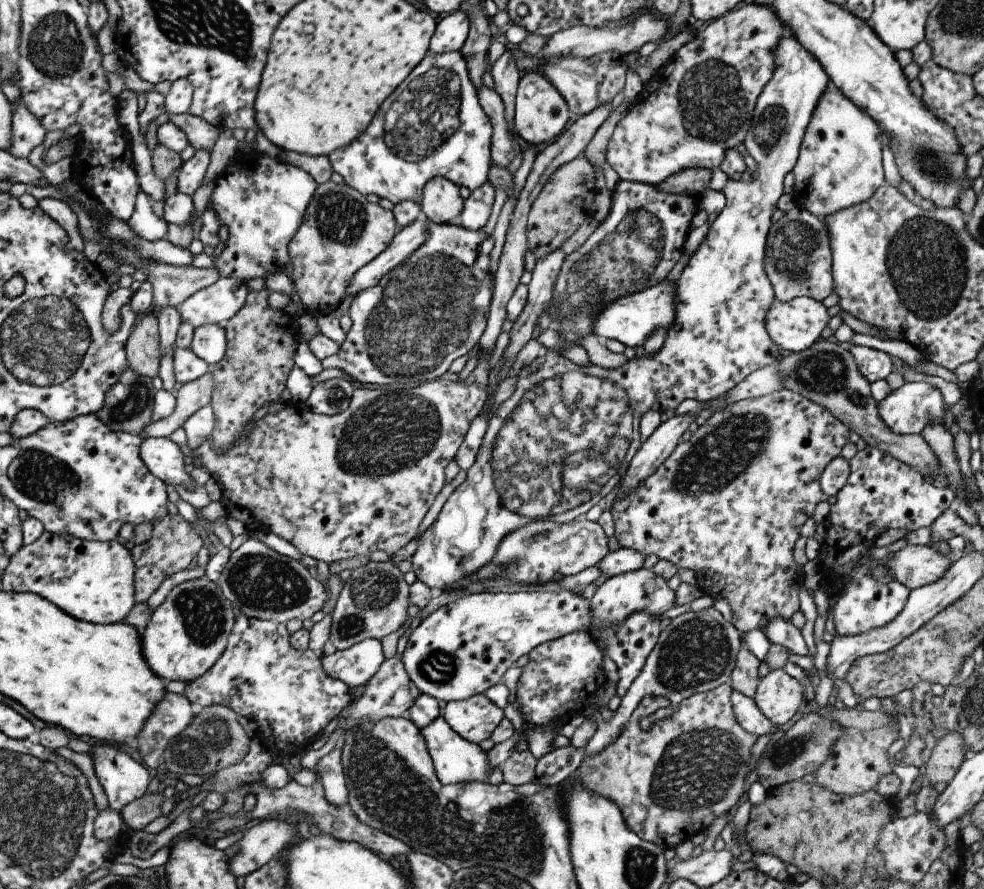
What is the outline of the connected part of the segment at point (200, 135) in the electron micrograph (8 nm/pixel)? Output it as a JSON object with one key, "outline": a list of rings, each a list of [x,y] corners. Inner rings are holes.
{"outline":[[[193,111],[180,113],[179,115],[170,113],[169,122],[174,123],[186,133],[189,144],[194,146],[196,151],[198,149],[208,149],[211,152],[219,135],[213,124],[196,116]]]}

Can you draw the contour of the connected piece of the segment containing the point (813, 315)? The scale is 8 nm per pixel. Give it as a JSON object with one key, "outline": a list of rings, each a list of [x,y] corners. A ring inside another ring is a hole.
{"outline":[[[796,297],[789,301],[774,299],[765,316],[766,332],[780,347],[792,353],[809,349],[818,339],[820,333],[827,327],[830,316],[827,308],[817,300],[808,297]]]}

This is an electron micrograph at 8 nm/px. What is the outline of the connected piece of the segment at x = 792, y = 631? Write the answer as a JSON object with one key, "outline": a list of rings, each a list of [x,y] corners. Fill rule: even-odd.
{"outline":[[[773,616],[763,630],[771,643],[785,646],[790,654],[808,655],[808,647],[798,629],[790,619]]]}

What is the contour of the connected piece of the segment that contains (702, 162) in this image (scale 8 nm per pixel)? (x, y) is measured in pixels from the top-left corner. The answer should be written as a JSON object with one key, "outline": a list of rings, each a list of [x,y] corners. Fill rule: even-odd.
{"outline":[[[742,3],[738,8],[732,11],[725,12],[720,18],[714,19],[703,27],[698,34],[689,42],[686,43],[678,52],[676,52],[676,72],[668,74],[668,78],[663,74],[659,77],[652,77],[648,84],[645,84],[640,96],[632,103],[628,114],[618,122],[610,142],[608,142],[606,151],[607,166],[612,167],[619,176],[620,181],[636,181],[649,185],[659,185],[664,182],[669,176],[681,172],[685,168],[709,168],[711,170],[718,168],[724,160],[727,150],[733,149],[734,146],[744,142],[748,129],[752,124],[752,113],[759,97],[759,94],[764,90],[768,81],[772,78],[775,71],[774,49],[777,42],[787,35],[787,29],[778,15],[768,7]]]}

